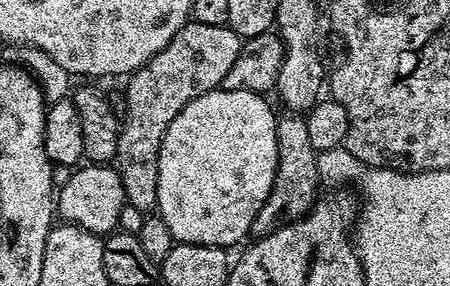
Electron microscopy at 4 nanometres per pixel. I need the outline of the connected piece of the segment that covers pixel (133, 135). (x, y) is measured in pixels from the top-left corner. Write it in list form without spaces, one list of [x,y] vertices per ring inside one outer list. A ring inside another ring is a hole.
[[[195,22],[184,23],[183,26],[175,33],[175,37],[171,37],[171,41],[159,53],[155,53],[155,57],[151,57],[149,63],[144,63],[138,71],[133,72],[128,76],[125,87],[125,111],[123,107],[123,122],[121,124],[121,132],[119,133],[119,149],[117,150],[117,158],[115,166],[119,177],[123,181],[123,193],[125,194],[125,201],[128,206],[139,209],[146,213],[152,212],[157,206],[157,198],[159,197],[159,149],[163,145],[163,137],[167,133],[167,129],[171,125],[171,121],[175,121],[175,117],[179,117],[179,113],[191,101],[195,101],[195,97],[203,97],[208,91],[216,91],[222,86],[224,78],[231,70],[231,65],[234,64],[235,59],[239,57],[243,40],[240,35],[236,35],[234,31],[228,27],[220,27],[219,25],[199,25]]]

